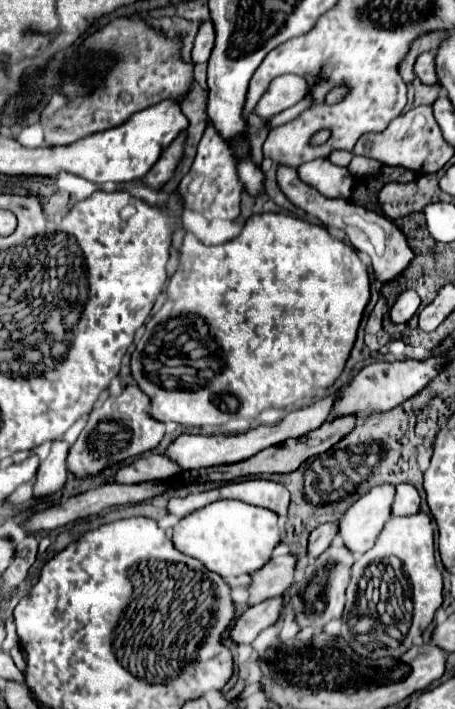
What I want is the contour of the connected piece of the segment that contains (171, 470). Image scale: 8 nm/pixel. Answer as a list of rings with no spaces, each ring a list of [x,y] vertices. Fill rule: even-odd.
[[[142,454],[142,458],[136,458],[134,462],[120,468],[110,482],[122,482],[122,484],[134,484],[134,482],[146,482],[146,480],[166,480],[172,476],[178,476],[182,468],[164,454]]]

